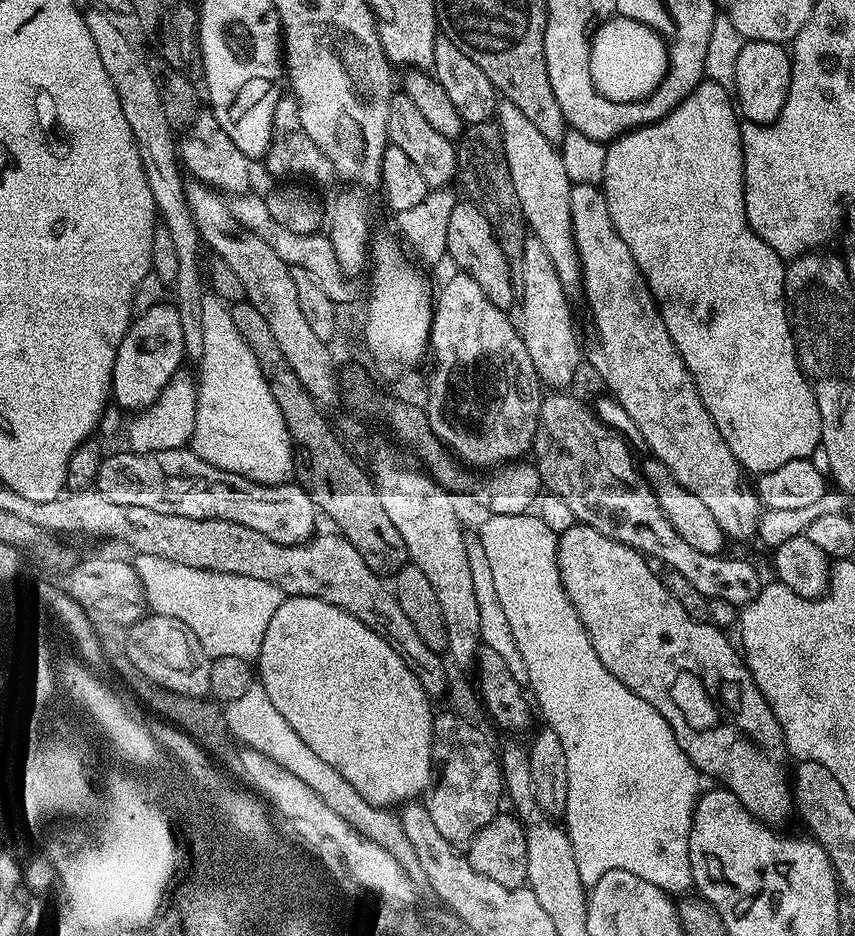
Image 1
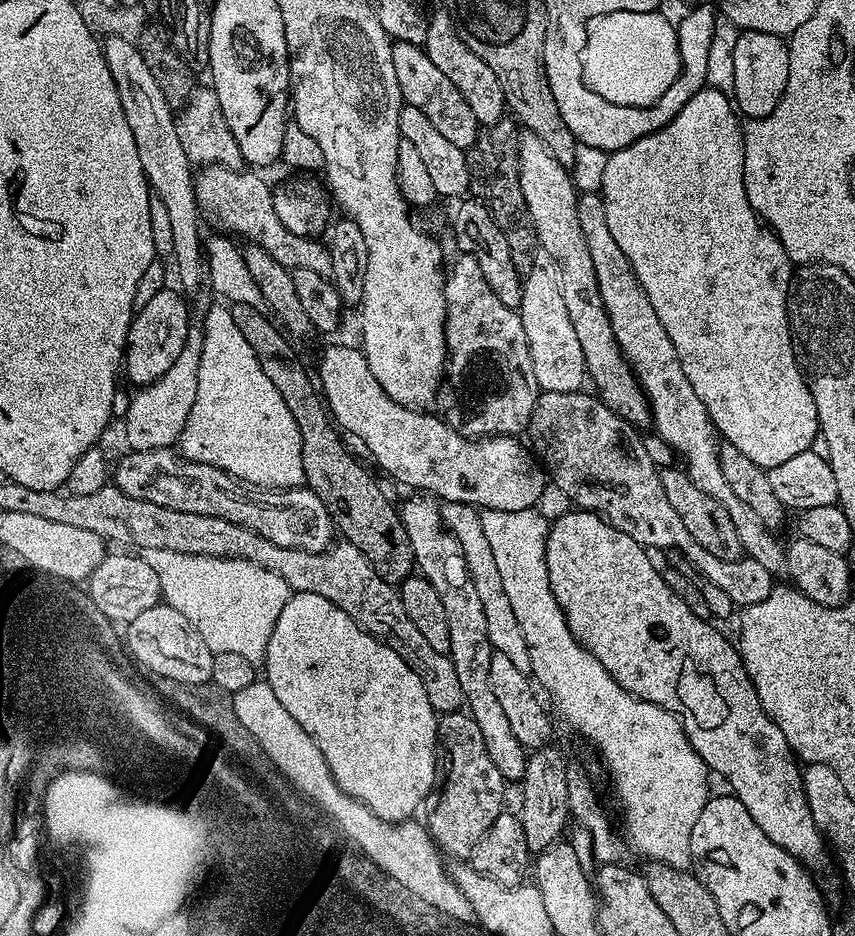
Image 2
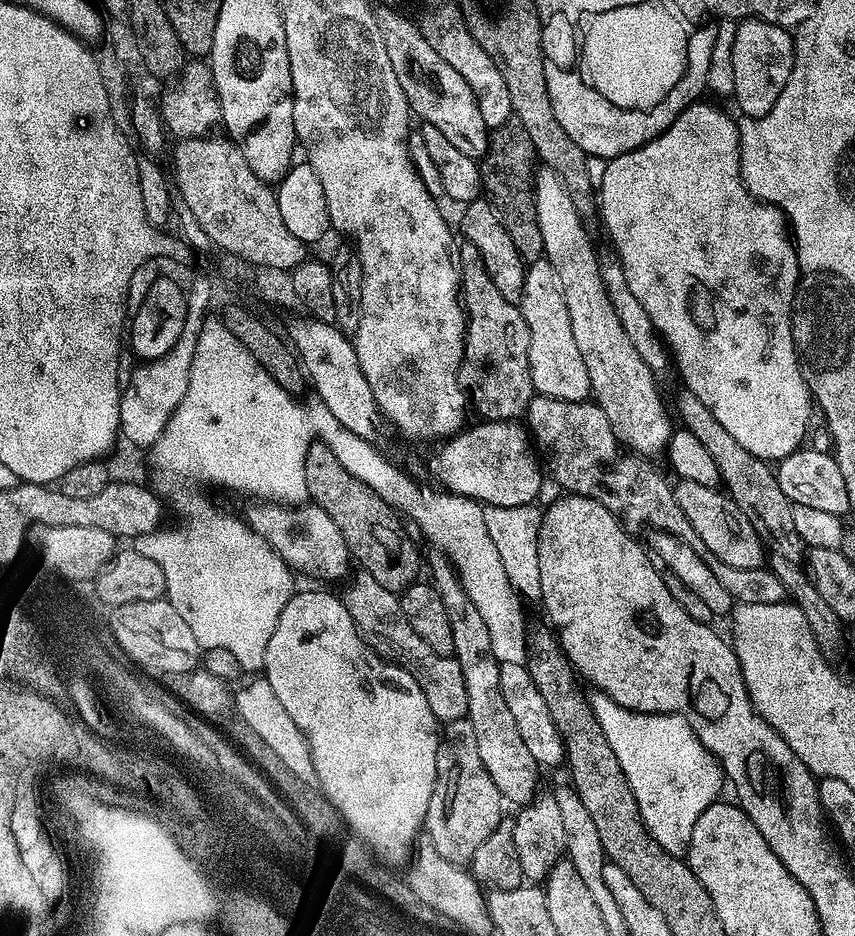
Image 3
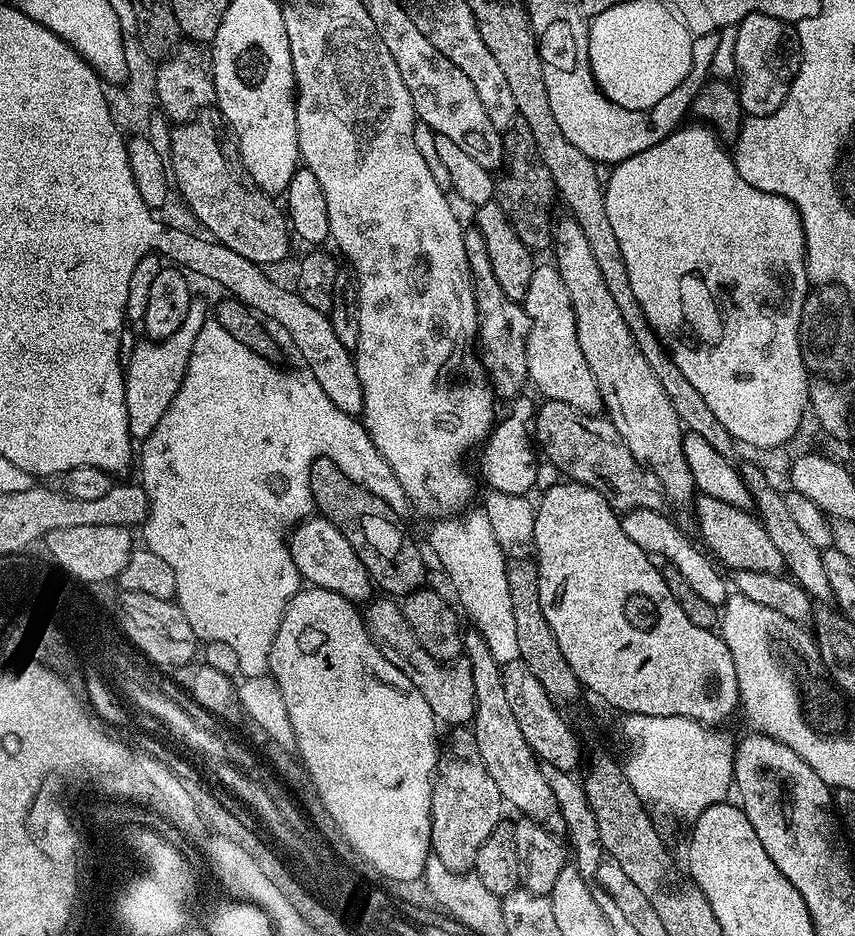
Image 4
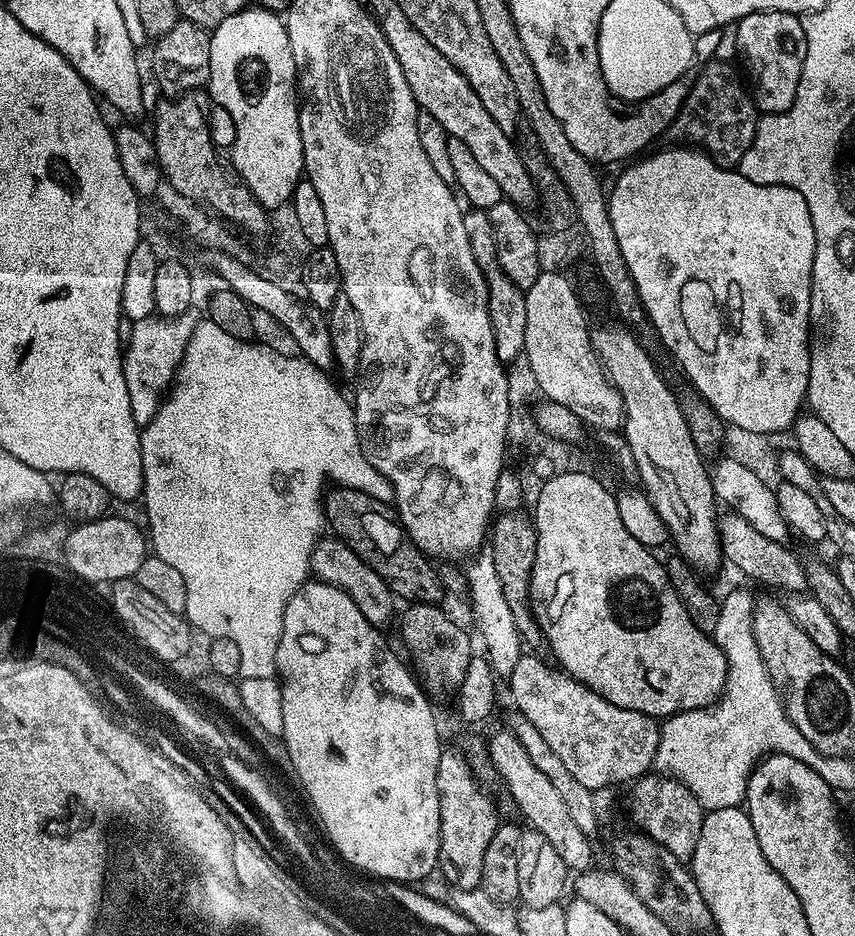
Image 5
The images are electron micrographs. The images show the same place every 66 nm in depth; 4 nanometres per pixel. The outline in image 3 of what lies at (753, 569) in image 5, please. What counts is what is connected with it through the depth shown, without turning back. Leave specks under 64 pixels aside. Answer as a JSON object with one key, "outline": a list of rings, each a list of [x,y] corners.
{"outline":[[[684,479],[675,481],[674,491],[678,506],[682,506],[682,514],[686,514],[690,526],[694,526],[695,532],[698,533],[698,538],[702,538],[702,542],[706,542],[708,549],[718,558],[722,558],[726,566],[738,566],[742,570],[765,567],[765,541],[748,512],[740,509],[728,492],[716,486]]]}

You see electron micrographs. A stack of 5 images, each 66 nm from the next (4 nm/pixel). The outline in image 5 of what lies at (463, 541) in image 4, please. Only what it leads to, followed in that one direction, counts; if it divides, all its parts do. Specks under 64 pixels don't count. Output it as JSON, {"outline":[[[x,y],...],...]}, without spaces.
{"outline":[[[481,551],[473,560],[476,561],[466,568],[466,596],[472,599],[472,616],[476,619],[476,628],[488,647],[488,664],[497,677],[506,678],[512,673],[514,666],[518,666],[518,658],[522,655],[522,641],[514,626],[514,614],[510,614],[510,606],[502,595],[502,582],[498,582],[498,570],[494,570],[491,551]]]}

